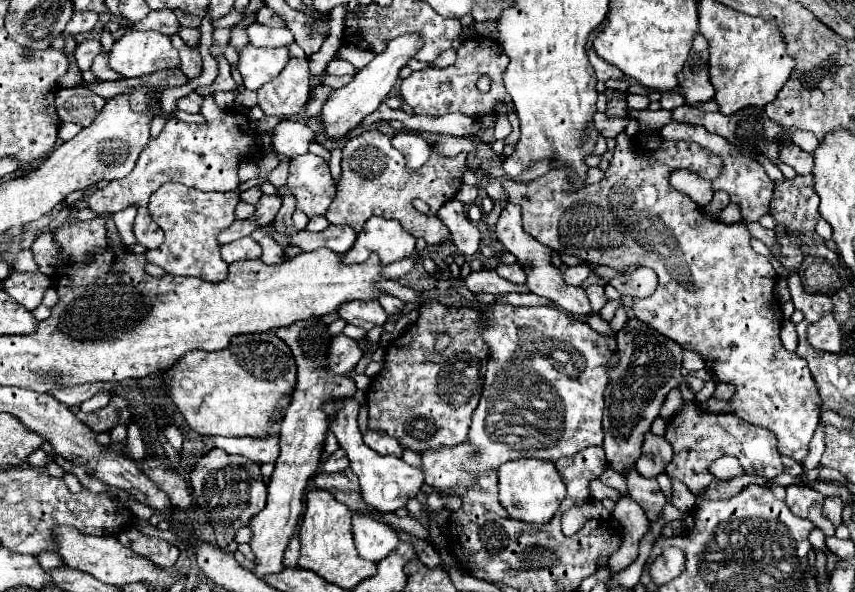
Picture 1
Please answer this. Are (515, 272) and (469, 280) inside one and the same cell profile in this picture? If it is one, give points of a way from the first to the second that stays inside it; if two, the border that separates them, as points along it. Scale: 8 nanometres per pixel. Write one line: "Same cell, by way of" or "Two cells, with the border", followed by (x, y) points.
Two cells, with the border (495, 270), (496, 273), (500, 277), (502, 277), (502, 279), (506, 279), (506, 281), (511, 281), (513, 284), (516, 285), (526, 284)

